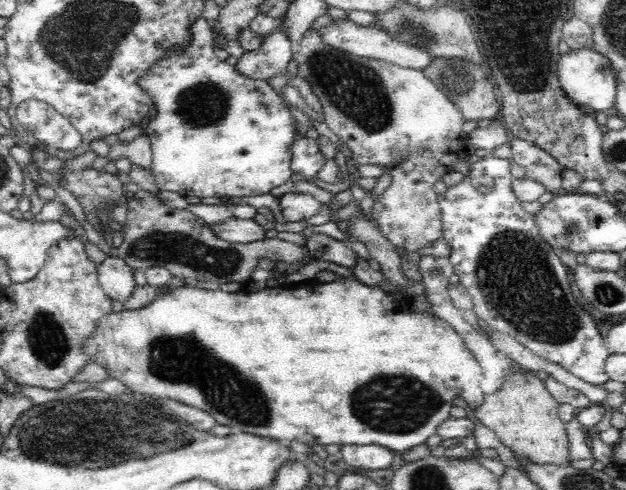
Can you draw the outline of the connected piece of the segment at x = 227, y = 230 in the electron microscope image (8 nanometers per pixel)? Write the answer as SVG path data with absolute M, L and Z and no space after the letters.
M229 218L218 224L211 224L210 228L218 238L224 238L227 242L249 244L263 239L266 229L254 219Z

